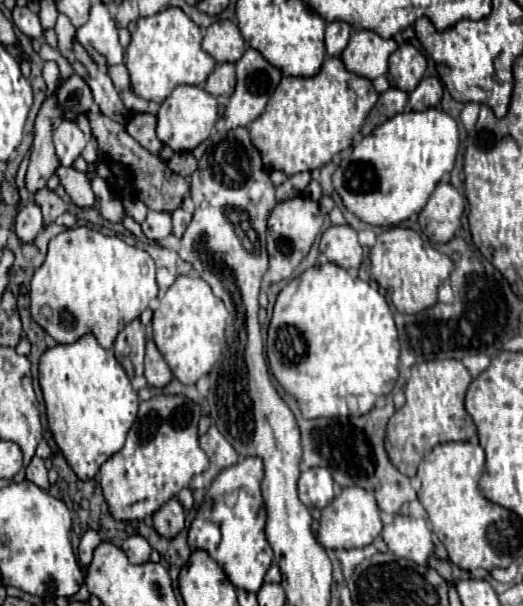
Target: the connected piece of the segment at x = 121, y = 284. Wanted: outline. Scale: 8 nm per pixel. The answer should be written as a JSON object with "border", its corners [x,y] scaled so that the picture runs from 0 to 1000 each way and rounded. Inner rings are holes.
{"border":[[[166,373],[128,376],[94,399],[94,416],[86,432],[63,449],[59,459],[59,521],[63,528],[94,548],[105,564],[136,568],[159,551],[178,551],[197,574],[212,574],[224,551],[285,505],[300,488],[296,465],[296,432],[293,426],[258,406],[239,403],[224,389],[201,389]]]}

